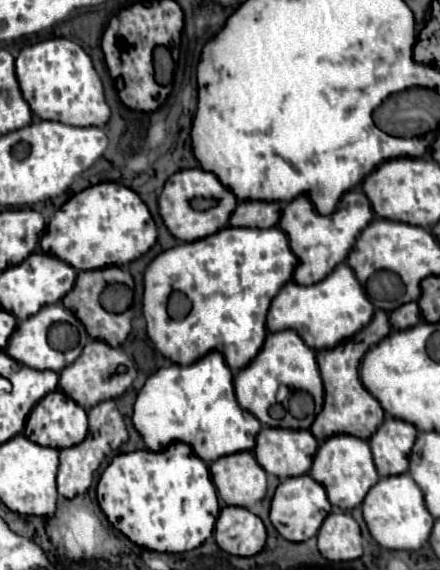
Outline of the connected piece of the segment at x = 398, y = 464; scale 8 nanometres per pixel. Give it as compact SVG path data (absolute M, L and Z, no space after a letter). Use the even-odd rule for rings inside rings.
M386 417L384 423L368 441L372 447L378 475L388 477L406 473L414 441L416 441L416 427L412 423Z

